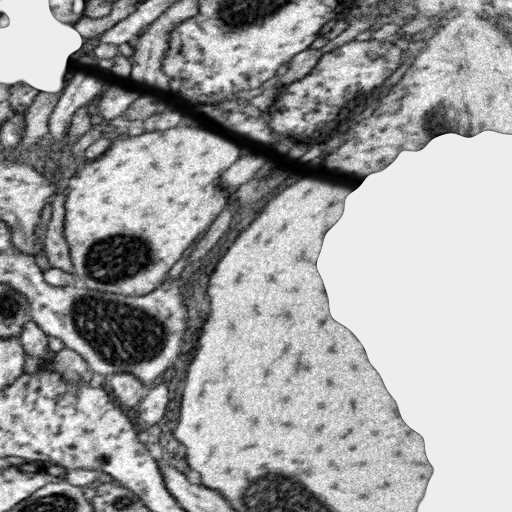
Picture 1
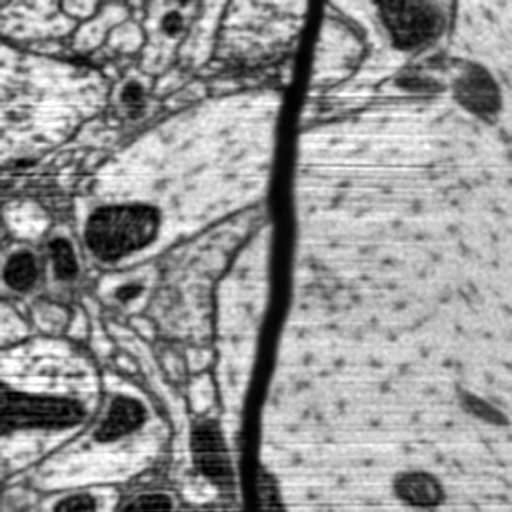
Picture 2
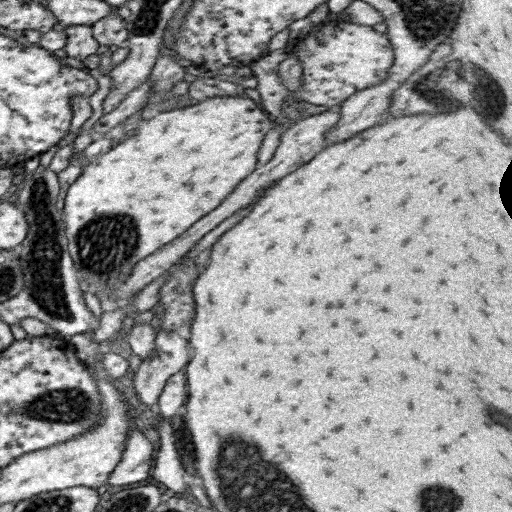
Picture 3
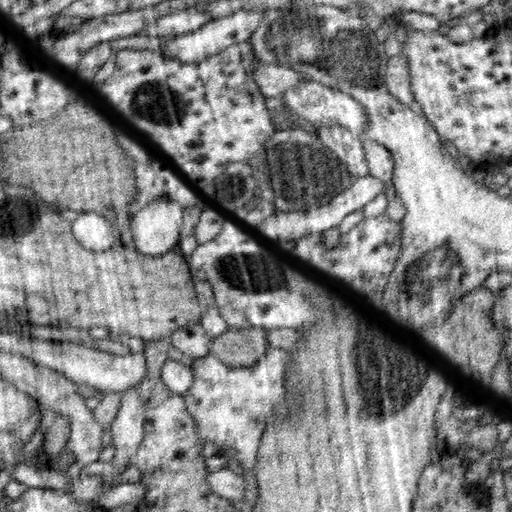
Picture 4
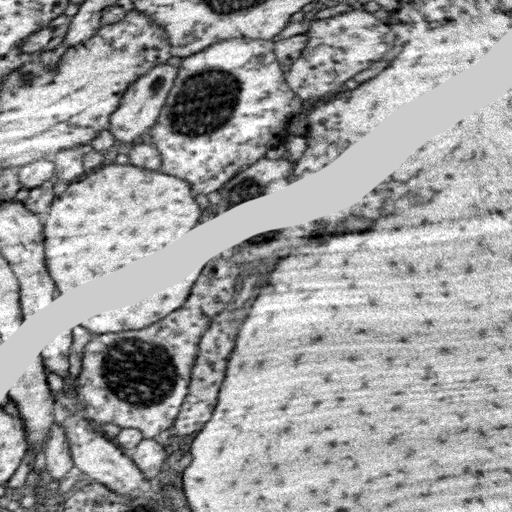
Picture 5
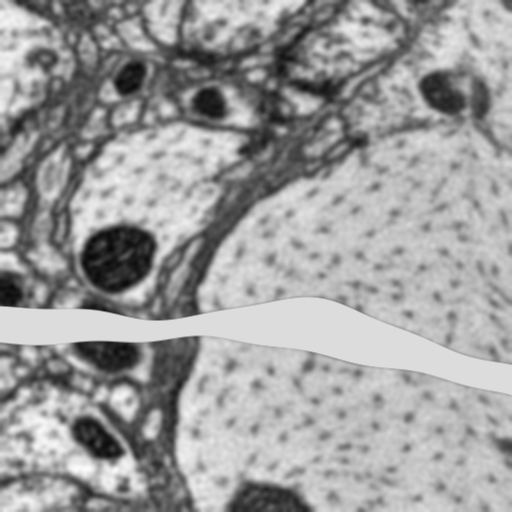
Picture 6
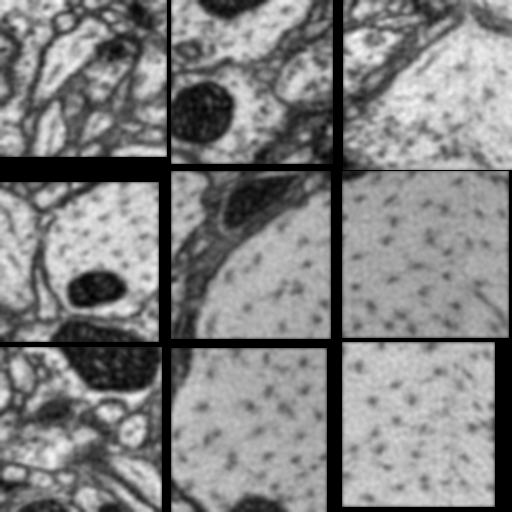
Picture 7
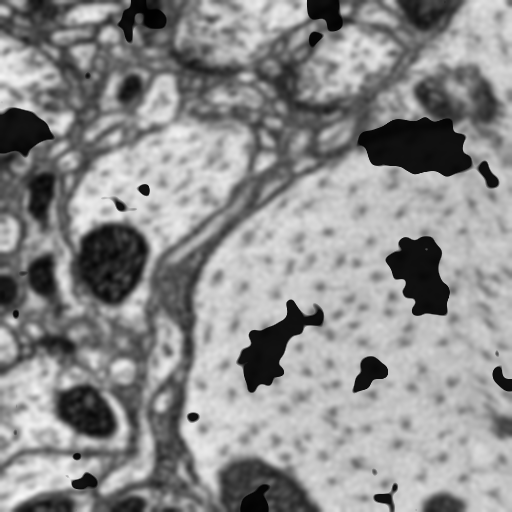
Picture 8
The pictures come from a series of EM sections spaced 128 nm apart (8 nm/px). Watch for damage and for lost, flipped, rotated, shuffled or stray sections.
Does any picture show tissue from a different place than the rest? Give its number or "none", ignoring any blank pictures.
4

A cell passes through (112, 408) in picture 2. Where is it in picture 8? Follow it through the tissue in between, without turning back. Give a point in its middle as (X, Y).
(30, 475)

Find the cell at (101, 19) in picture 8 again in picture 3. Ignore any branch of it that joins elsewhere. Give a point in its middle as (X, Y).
(70, 10)

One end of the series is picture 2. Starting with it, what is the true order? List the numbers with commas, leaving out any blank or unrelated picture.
2, 3, 8, 6, 1, 7, 5

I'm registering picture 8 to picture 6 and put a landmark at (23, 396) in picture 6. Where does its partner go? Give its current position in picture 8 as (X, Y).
(26, 378)

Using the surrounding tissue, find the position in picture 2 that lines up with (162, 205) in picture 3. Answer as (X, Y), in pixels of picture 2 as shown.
(183, 208)

